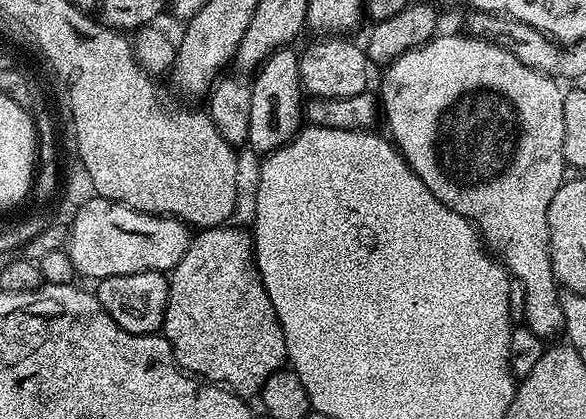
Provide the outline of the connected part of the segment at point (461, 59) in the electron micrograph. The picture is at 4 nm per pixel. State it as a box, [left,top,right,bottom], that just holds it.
[377,33,565,339]

